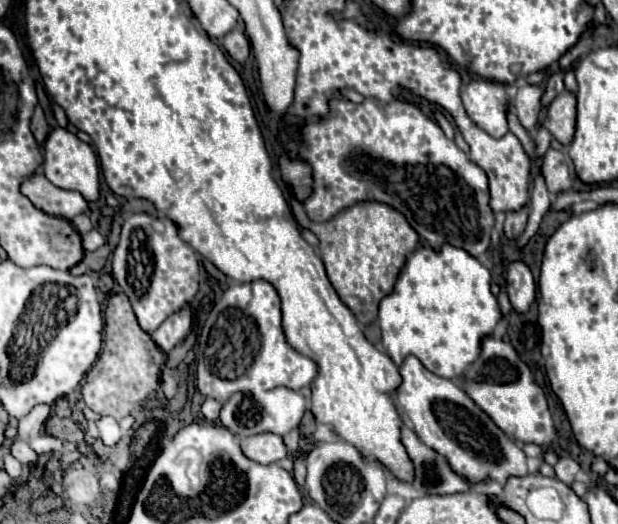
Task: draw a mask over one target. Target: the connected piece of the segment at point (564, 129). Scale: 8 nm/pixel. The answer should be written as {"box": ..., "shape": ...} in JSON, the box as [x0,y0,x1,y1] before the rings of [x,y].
{"box":[543,94,575,144],"shape":[[[559,94],[545,112],[543,126],[561,142],[571,144],[575,134],[575,94]]]}

